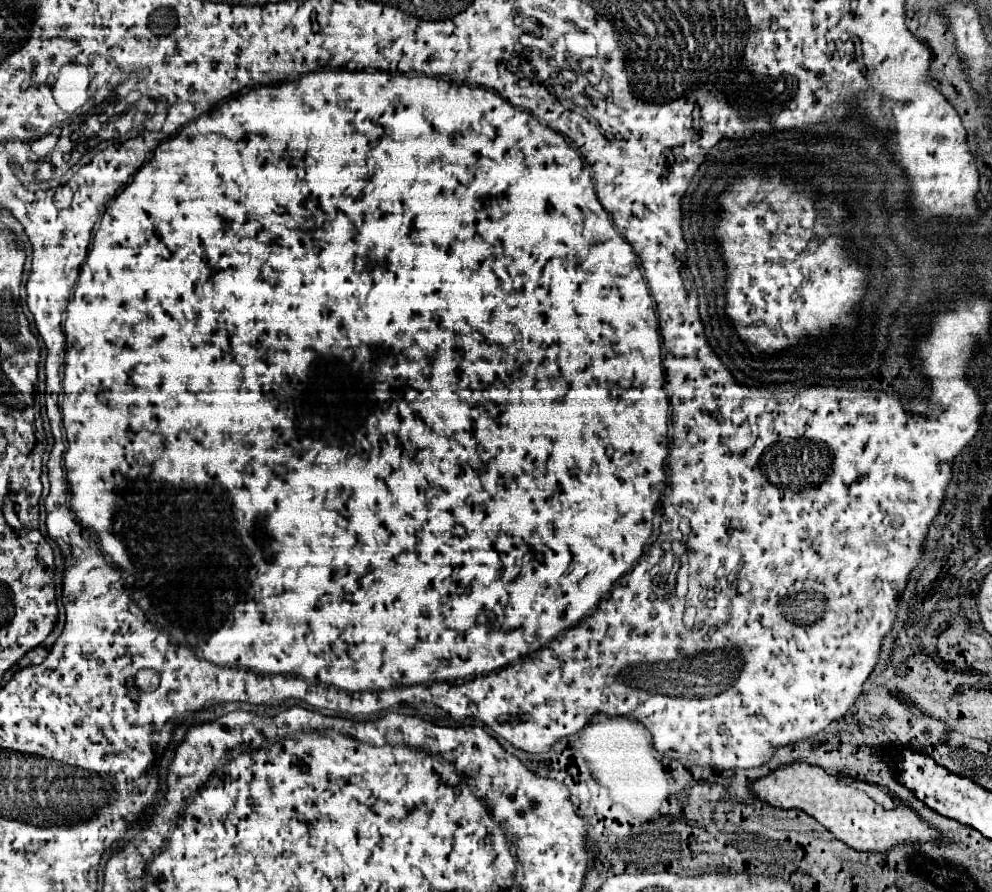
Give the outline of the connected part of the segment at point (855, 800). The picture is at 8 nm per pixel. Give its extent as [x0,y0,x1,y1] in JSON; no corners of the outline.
[749,761,939,853]

